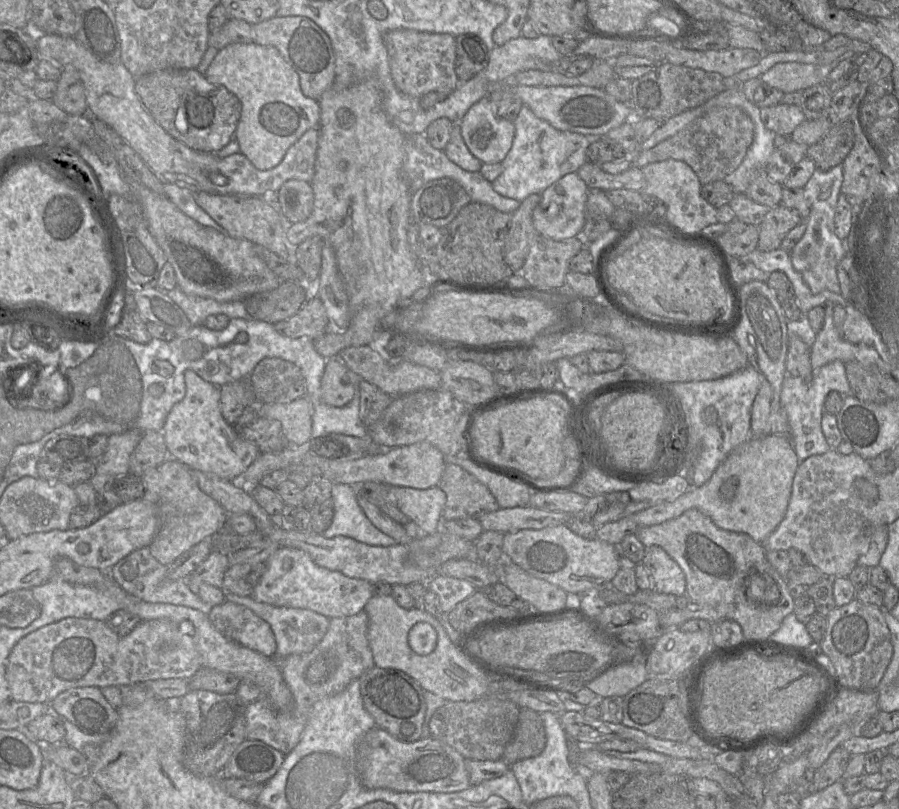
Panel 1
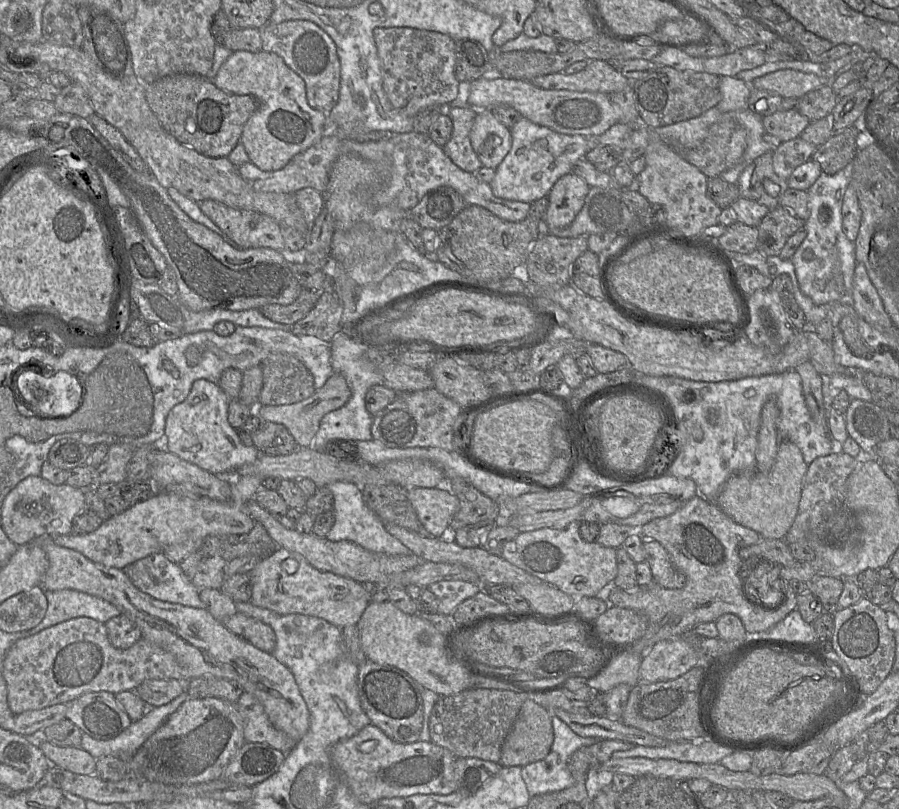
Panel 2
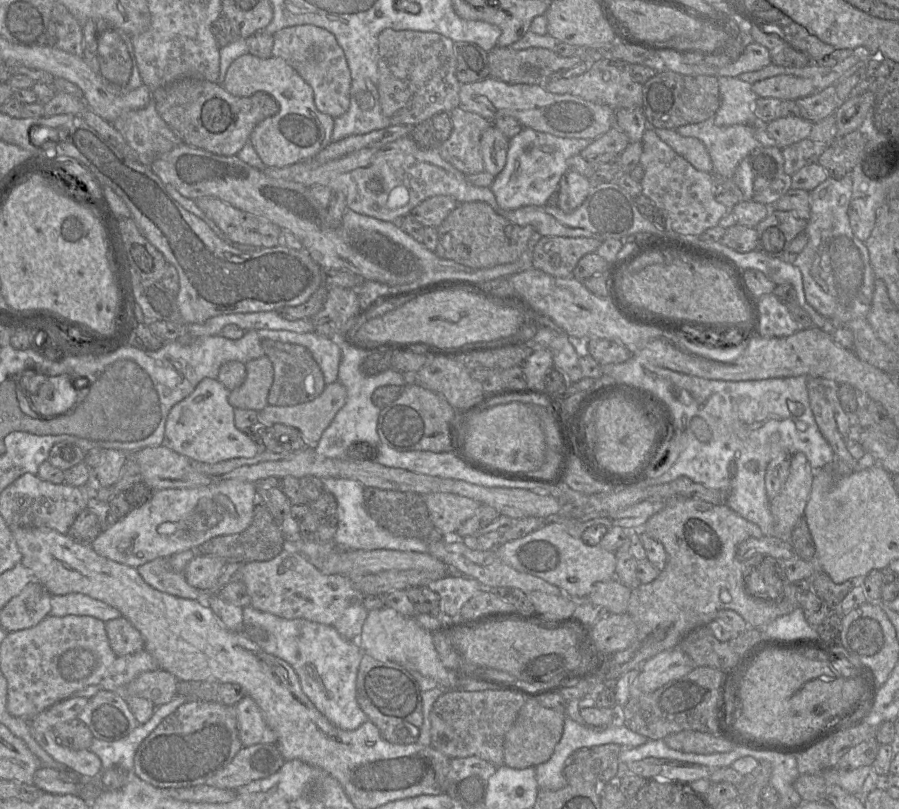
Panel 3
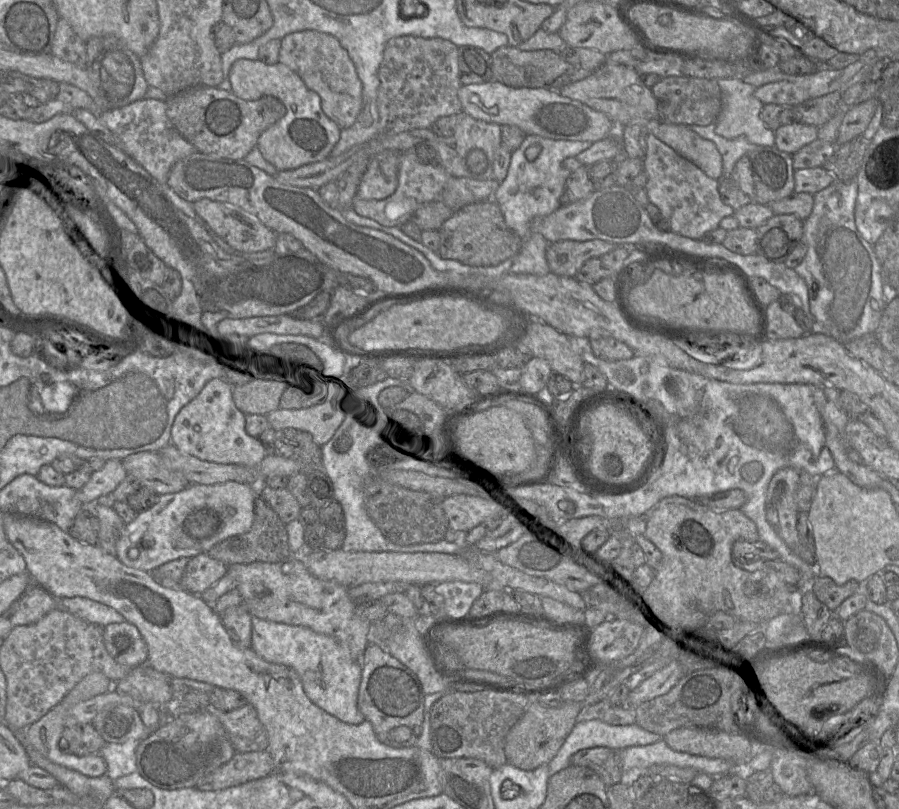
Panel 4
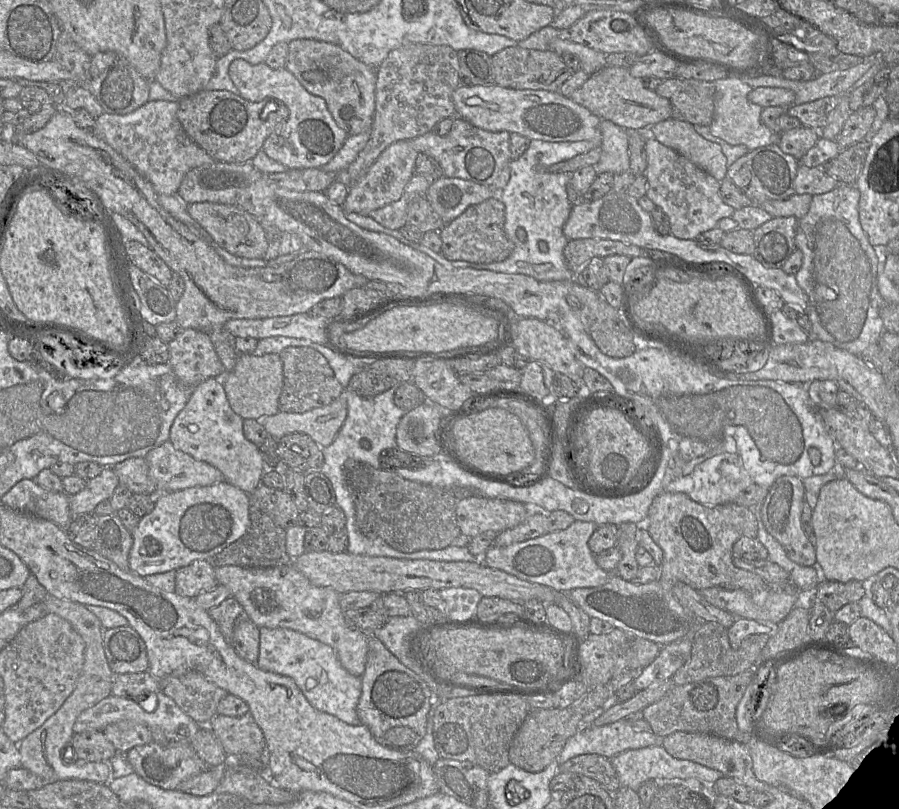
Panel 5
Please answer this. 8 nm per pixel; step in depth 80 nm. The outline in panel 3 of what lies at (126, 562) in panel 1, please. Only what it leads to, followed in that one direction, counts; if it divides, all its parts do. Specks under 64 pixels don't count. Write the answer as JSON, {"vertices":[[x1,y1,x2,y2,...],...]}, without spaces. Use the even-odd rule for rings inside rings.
{"vertices":[[156,558,136,568,143,580,152,588,184,599,204,601,208,593,190,586,184,573,174,571,169,558]]}

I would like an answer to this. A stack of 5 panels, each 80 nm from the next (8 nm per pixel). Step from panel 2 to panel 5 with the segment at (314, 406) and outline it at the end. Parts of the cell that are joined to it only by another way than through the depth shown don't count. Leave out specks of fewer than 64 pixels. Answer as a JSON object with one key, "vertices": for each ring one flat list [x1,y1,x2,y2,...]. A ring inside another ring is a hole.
{"vertices":[[343,397,330,404,302,413,281,412,260,421,270,436,279,440,290,433,304,433,320,447,329,446,337,437,347,417,347,404]]}

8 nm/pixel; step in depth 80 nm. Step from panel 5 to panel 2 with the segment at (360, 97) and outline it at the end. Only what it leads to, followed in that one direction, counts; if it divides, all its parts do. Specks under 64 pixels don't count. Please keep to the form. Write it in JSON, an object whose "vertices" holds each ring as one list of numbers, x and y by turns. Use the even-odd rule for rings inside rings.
{"vertices":[[288,20,277,24,268,22,259,31,262,50,278,54,304,80,309,105,329,112,339,100,341,77,340,60,333,39,309,20]]}

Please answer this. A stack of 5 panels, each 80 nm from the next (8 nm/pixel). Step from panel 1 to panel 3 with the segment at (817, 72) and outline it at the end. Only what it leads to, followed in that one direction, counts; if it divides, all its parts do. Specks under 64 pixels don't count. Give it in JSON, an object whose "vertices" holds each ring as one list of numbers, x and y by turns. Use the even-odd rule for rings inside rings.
{"vertices":[[781,74,757,81,752,89,758,97,794,100,812,95,816,87,811,79]]}

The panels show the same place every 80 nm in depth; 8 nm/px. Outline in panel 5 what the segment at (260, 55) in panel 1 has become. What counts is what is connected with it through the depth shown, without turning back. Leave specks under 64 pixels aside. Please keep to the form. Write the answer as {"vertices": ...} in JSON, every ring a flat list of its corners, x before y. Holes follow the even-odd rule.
{"vertices":[[235,59,229,66,229,76,245,100,260,102,273,98,287,106,289,115,286,121,267,137,262,146,271,159,289,170,322,168,343,146,348,134,337,125,325,100,309,93,286,68,273,69,265,63,250,64,243,59]]}

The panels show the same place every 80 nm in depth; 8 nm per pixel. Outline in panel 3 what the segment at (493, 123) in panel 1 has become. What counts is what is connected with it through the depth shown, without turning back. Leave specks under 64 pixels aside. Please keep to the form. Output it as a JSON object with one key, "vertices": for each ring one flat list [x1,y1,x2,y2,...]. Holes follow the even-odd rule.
{"vertices":[[494,124,488,127,480,140,481,153,485,170,497,176,505,167,510,139]]}

